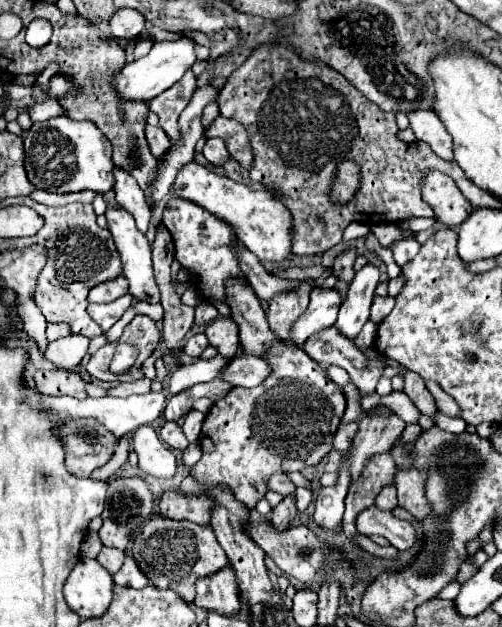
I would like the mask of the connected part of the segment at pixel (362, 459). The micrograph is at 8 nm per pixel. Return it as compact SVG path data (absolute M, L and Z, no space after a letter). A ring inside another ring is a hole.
M397 414L389 416L363 416L359 422L359 432L353 438L353 446L347 452L347 468L351 480L357 480L367 466L371 456L389 452L391 444L401 436L405 422Z

